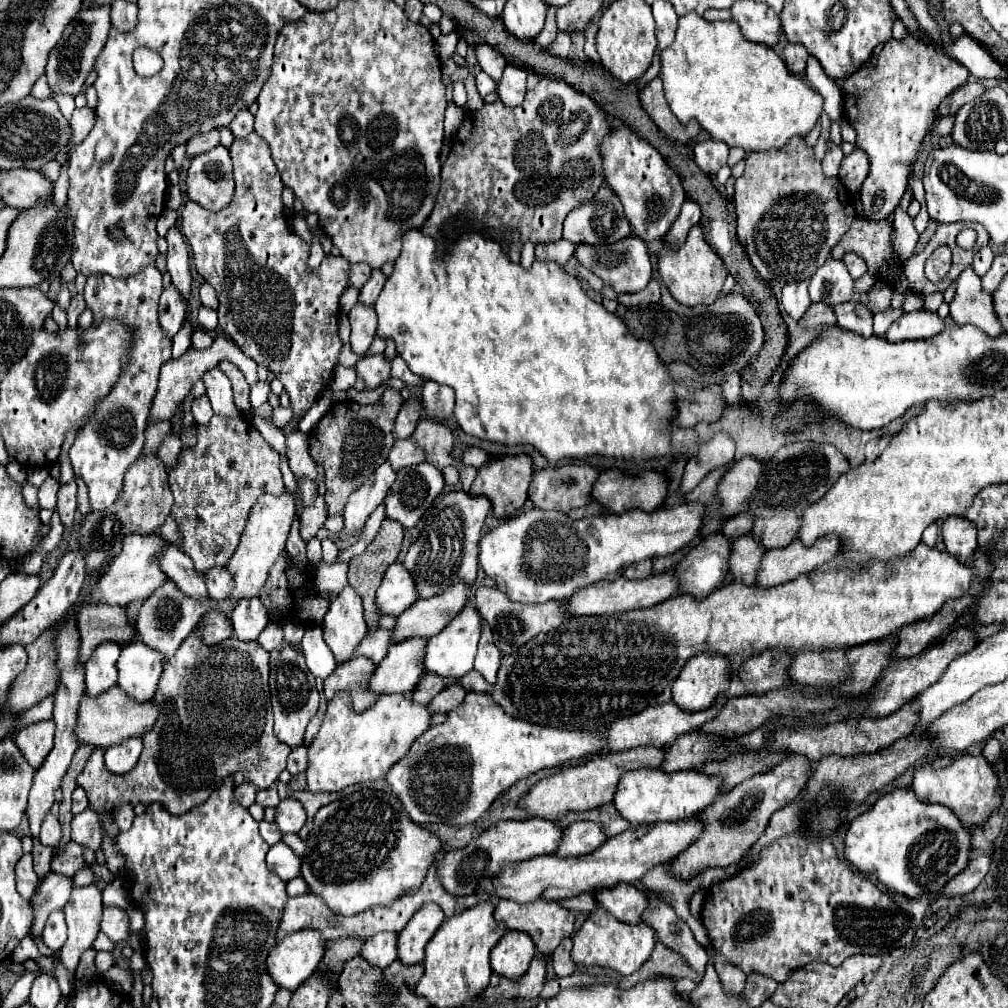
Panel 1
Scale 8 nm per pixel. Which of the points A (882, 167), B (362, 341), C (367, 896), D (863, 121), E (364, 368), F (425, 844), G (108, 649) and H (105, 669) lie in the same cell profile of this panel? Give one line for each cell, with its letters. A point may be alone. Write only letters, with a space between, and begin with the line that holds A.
A D
B
C F
E
G H

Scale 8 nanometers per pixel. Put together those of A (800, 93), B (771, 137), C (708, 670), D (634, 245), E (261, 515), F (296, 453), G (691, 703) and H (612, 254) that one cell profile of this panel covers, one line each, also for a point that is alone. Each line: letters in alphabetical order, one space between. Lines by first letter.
A B
C G
D H
E
F

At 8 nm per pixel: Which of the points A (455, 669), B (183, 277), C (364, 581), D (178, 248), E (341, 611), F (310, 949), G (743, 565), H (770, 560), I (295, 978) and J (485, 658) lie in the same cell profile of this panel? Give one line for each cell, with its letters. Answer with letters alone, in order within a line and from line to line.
A
B D
C
E
F I
G
H
J

